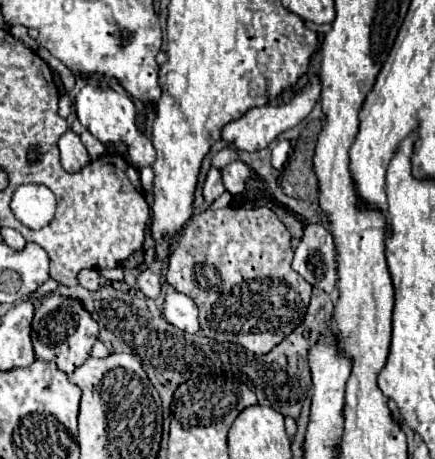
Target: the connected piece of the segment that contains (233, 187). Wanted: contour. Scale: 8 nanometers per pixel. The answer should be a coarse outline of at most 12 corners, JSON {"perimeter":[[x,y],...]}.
{"perimeter":[[233,161],[221,169],[225,189],[237,195],[245,189],[251,169]]}

